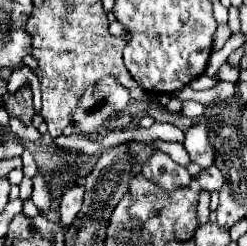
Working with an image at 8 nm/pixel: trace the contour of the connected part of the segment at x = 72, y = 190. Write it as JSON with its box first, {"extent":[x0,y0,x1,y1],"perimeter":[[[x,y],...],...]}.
{"extent":[59,183,85,227],"perimeter":[[[73,183],[71,187],[65,189],[63,197],[61,197],[61,207],[59,207],[59,217],[61,223],[67,227],[69,223],[73,223],[73,219],[77,217],[77,213],[81,211],[81,203],[83,203],[83,193],[85,187],[81,183]]]}

